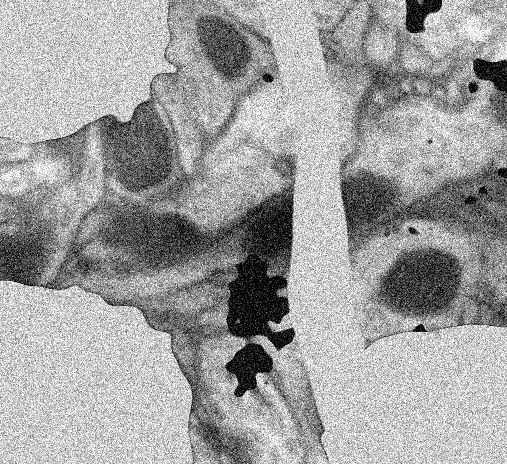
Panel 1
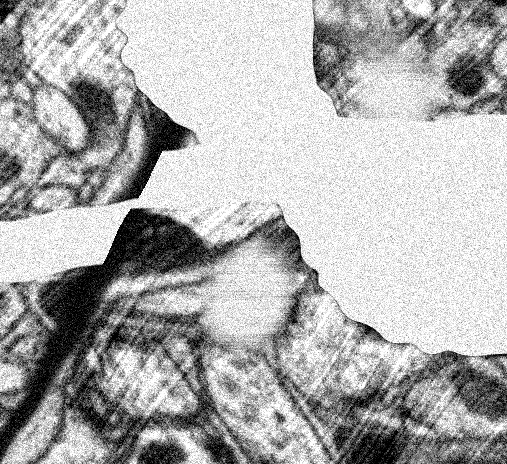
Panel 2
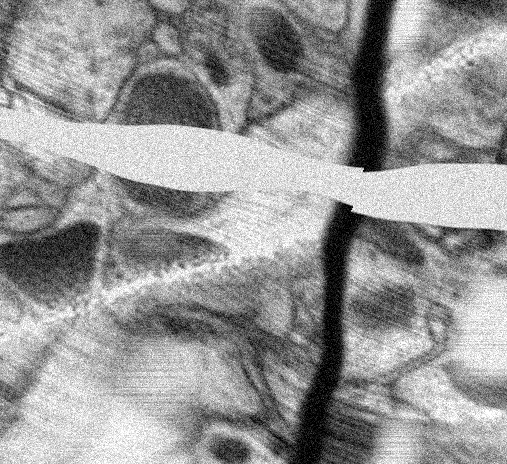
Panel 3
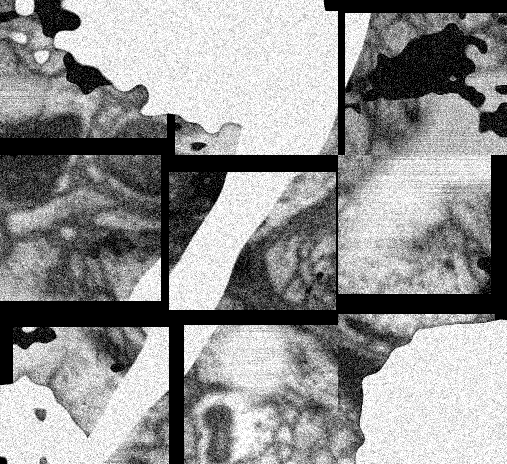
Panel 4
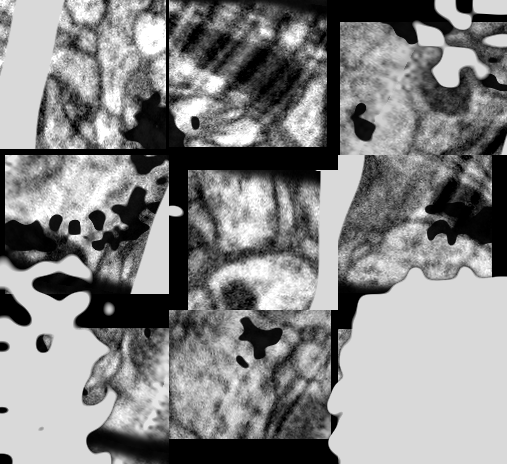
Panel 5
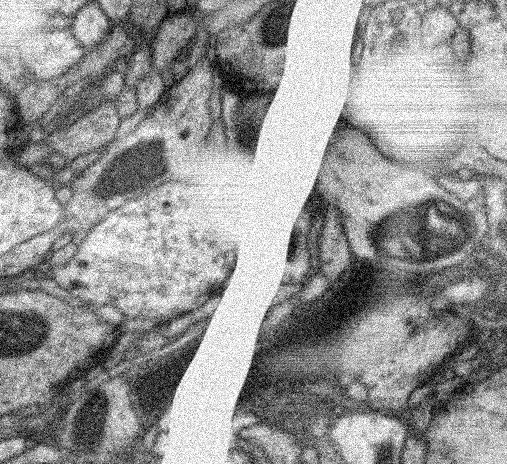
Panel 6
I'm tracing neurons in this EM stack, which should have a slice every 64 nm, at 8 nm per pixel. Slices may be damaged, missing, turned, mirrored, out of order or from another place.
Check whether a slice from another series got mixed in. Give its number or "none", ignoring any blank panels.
none

